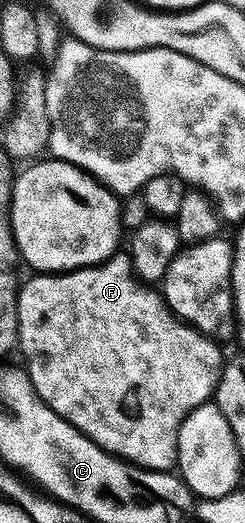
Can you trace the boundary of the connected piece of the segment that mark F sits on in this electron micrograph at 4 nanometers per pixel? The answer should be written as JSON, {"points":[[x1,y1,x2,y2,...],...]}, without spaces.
{"points":[[115,253,103,263,97,263,95,267,81,267,75,271,61,273,34,273,29,277,31,279,27,283,25,280,18,288,17,350,22,351,23,357,26,358,24,369,30,374,38,396,53,411,60,413,64,421,80,429,80,433,96,441,96,445,100,445,108,454,117,455,127,463,135,463,136,466,149,471,173,472,178,461,178,434,184,417,188,417,188,413,192,413,192,409,196,409,201,403,211,402,214,391,218,388,218,378,221,377,224,366,224,354,222,355,221,349,217,347,219,344,211,336,204,335,190,324,182,322,162,298,161,290,141,282,134,274,129,254]]}

